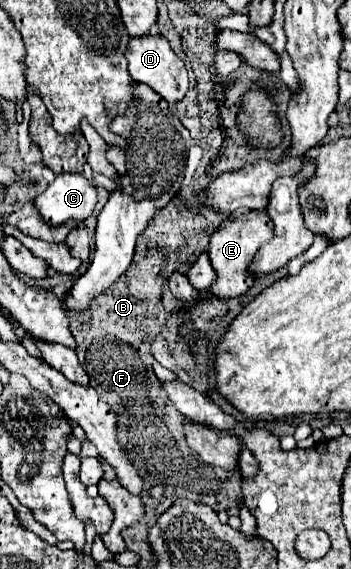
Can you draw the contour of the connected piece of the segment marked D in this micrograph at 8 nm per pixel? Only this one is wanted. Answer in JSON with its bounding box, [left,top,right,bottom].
[125,35,189,105]

